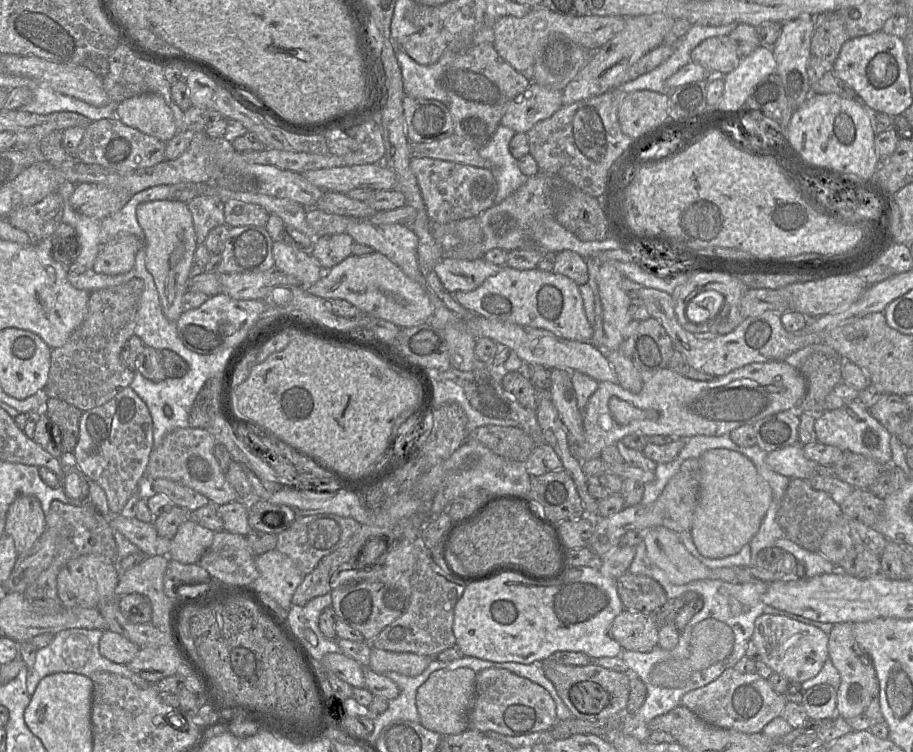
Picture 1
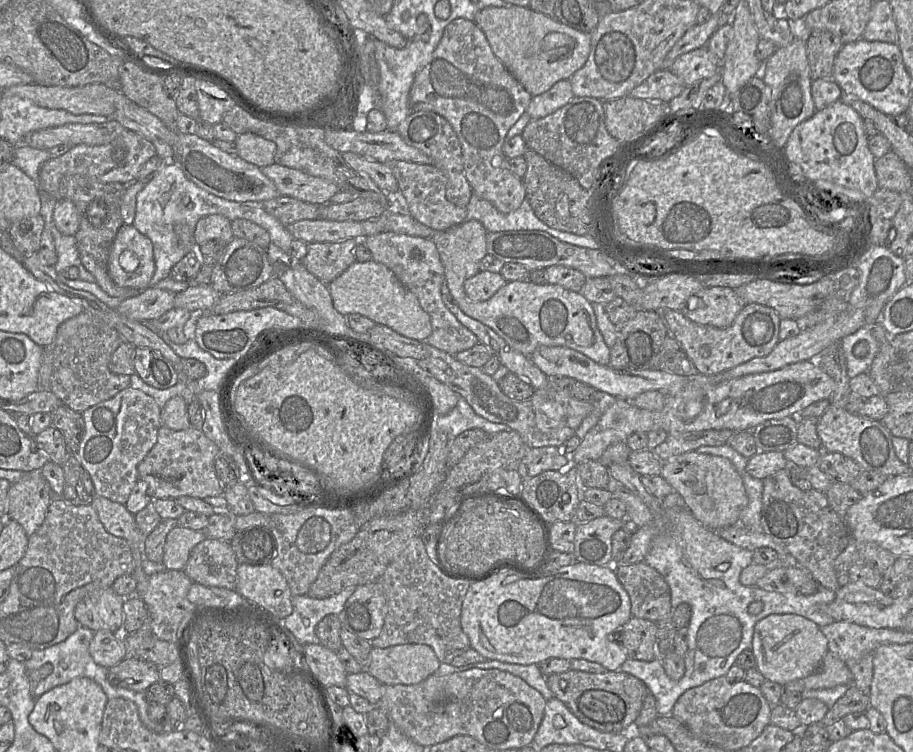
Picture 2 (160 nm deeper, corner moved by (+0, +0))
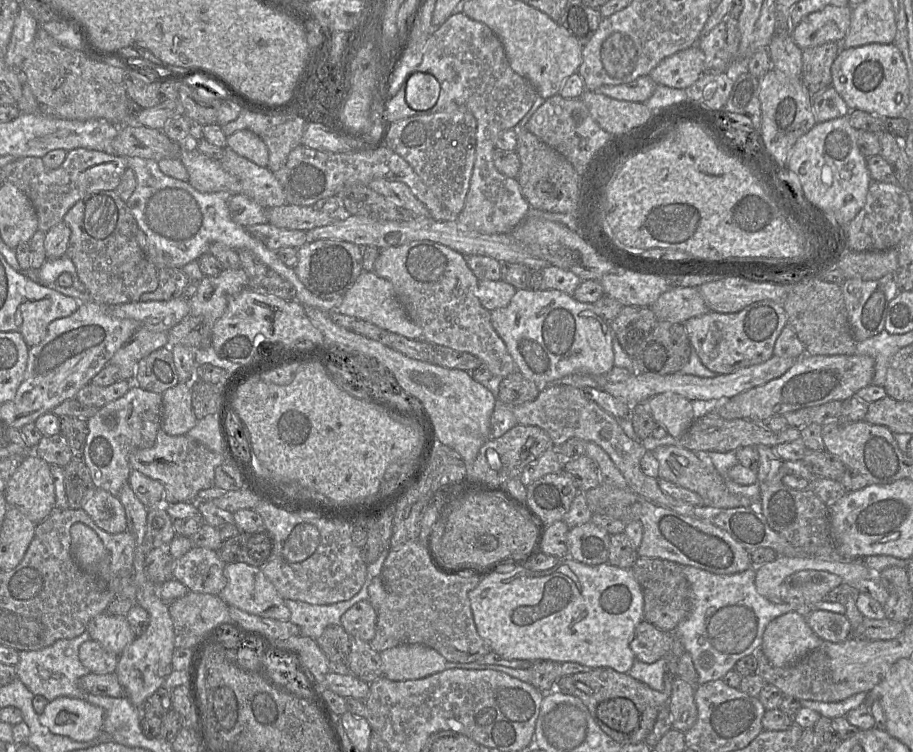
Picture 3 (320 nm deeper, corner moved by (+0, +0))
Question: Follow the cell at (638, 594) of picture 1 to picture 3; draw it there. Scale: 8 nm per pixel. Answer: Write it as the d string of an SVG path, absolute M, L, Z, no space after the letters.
M638 558L631 568L643 594L643 620L662 631L674 633L678 624L693 609L692 592L682 566L685 565L658 558Z

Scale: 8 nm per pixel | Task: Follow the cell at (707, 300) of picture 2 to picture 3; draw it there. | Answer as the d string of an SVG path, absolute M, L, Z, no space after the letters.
M671 287L668 291L650 306L658 321L671 323L684 323L692 317L697 317L708 312L708 308L698 291L698 287Z

